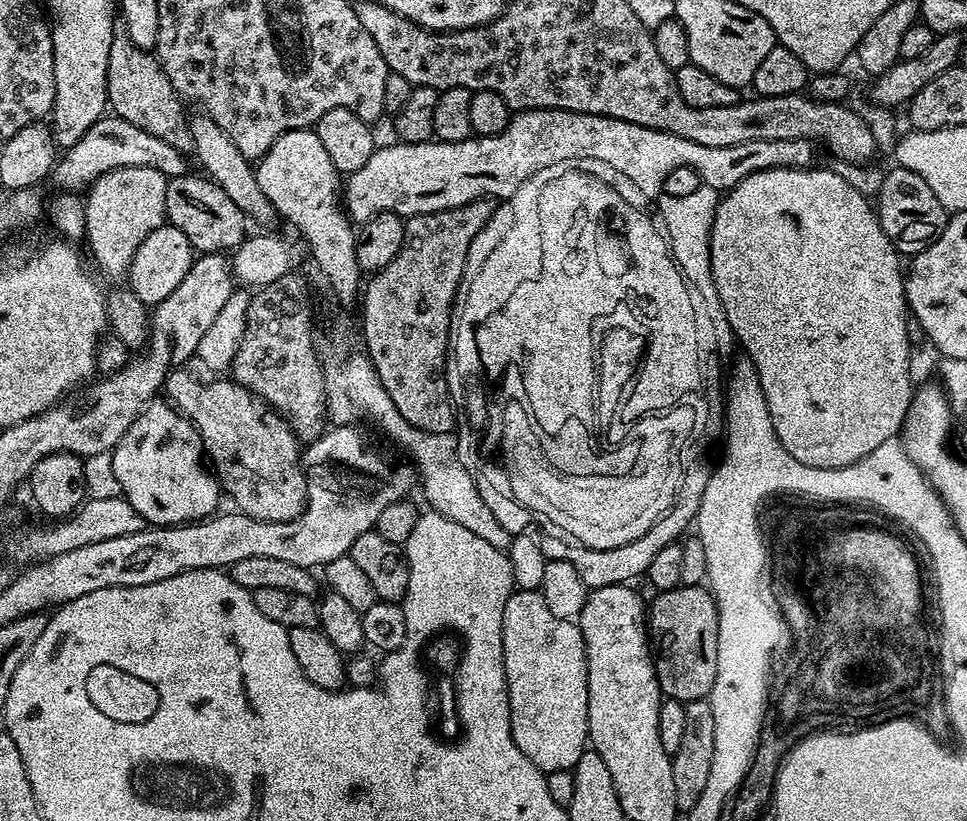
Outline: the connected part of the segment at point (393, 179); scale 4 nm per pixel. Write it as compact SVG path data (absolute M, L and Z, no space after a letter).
M525 108L517 111L515 115L509 119L507 126L498 134L493 136L473 135L467 140L459 140L458 142L446 142L445 140L430 139L426 142L418 142L417 144L406 144L403 142L391 142L385 148L377 147L373 151L370 162L366 162L366 166L362 166L362 170L351 173L347 177L346 183L342 188L342 204L346 209L349 217L353 221L363 222L371 218L379 212L397 212L402 217L421 216L422 214L430 214L431 212L441 212L442 210L450 210L451 208L460 208L463 204L469 204L475 200L483 200L485 198L507 198L515 196L521 191L522 185L528 181L536 172L541 172L544 168L554 168L557 166L567 165L569 162L584 162L580 160L601 160L604 164L609 164L616 172L621 172L638 191L644 196L659 197L664 190L666 182L666 174L670 174L670 170L678 170L678 166L690 166L700 176L700 183L716 189L717 192L723 194L728 189L734 187L738 182L742 182L742 178L746 178L755 172L762 170L770 170L771 168L807 168L813 163L812 148L814 148L811 140L779 140L778 142L742 142L738 146L702 146L702 142L690 142L690 138L682 138L678 134L670 134L662 130L654 130L650 126L638 126L634 122L626 122L618 118L610 118L609 116L599 116L598 114L582 114L581 112L571 112L570 110L562 110L561 108Z

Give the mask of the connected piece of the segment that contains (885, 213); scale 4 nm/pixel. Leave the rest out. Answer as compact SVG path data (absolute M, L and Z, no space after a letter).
M899 166L884 176L880 184L880 197L874 200L874 208L880 217L880 225L892 243L904 254L915 254L932 244L942 234L950 219L948 209L934 198L934 190L910 170Z

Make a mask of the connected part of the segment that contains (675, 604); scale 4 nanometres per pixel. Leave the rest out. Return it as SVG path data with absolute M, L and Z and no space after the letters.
M681 586L665 592L656 592L646 608L646 619L651 643L654 645L656 677L661 693L669 700L702 700L711 694L718 674L718 610L716 598L704 586Z

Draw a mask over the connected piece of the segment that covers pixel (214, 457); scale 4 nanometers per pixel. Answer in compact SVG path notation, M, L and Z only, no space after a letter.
M184 370L169 371L164 379L163 395L174 405L180 415L192 421L204 445L204 454L221 489L233 500L235 507L253 520L269 520L283 525L295 521L308 503L308 487L304 481L302 448L298 437L279 412L269 408L265 400L243 388L231 378L212 378L209 384L192 380Z

